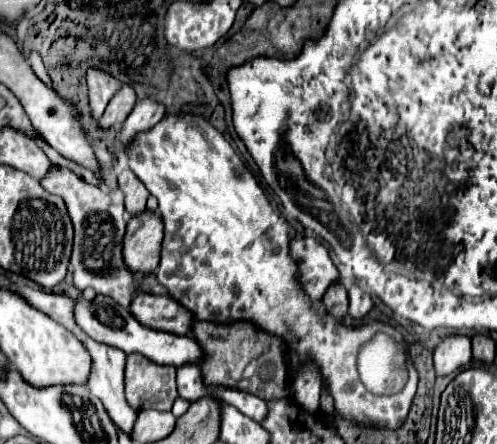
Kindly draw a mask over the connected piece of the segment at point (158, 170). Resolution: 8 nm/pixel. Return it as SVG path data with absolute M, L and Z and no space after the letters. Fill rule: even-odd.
M176 112L176 114L166 114L156 126L144 130L144 132L138 132L130 144L124 148L124 156L128 158L128 166L130 170L144 182L144 186L148 188L148 192L152 196L158 198L158 212L164 220L164 244L162 244L162 260L160 260L160 268L156 270L156 278L158 278L158 272L160 272L160 284L164 284L170 292L170 296L174 300L178 300L180 304L186 304L186 308L190 308L190 312L194 312L194 316L198 316L200 320L218 320L218 322L226 322L226 320L240 320L240 318L246 318L246 320L254 320L254 324L258 324L258 328L266 328L268 332L278 332L278 336L284 338L284 344L286 344L286 364L288 364L288 378L292 380L298 366L306 360L306 358L312 358L318 366L320 366L320 372L324 376L324 382L330 384L330 392L334 396L334 406L336 410L348 418L348 420L356 420L360 424L378 424L378 426L388 426L388 428L398 428L406 414L408 414L408 408L410 408L410 400L414 398L414 392L416 392L416 374L410 372L410 378L406 382L406 386L392 394L392 396L378 396L378 394L372 394L360 380L358 376L358 366L356 366L356 360L358 360L358 350L362 344L366 344L368 340L374 338L374 334L378 332L386 332L388 334L388 326L380 324L380 322L370 322L362 328L346 328L344 324L336 322L330 314L326 314L324 310L324 304L310 304L308 296L302 292L298 280L296 280L296 264L294 260L290 258L290 250L288 250L288 226L286 226L286 220L280 216L280 212L276 208L272 208L272 204L268 202L264 190L258 186L256 178L252 176L252 172L244 166L244 162L236 156L236 152L232 150L232 146L226 142L226 138L208 122L204 120L202 116L198 114L190 114L190 112Z

